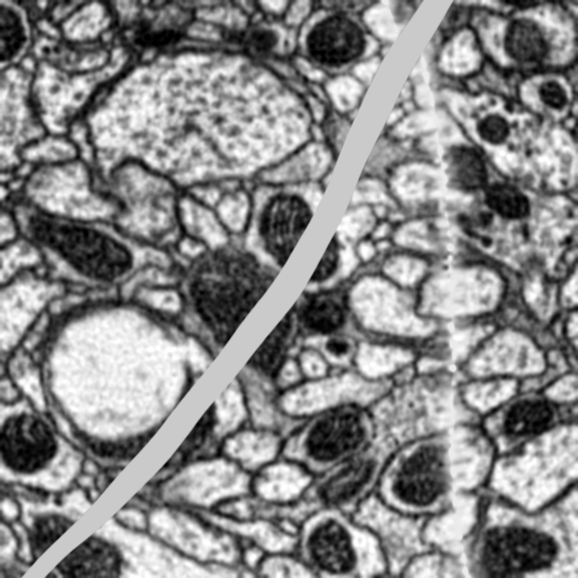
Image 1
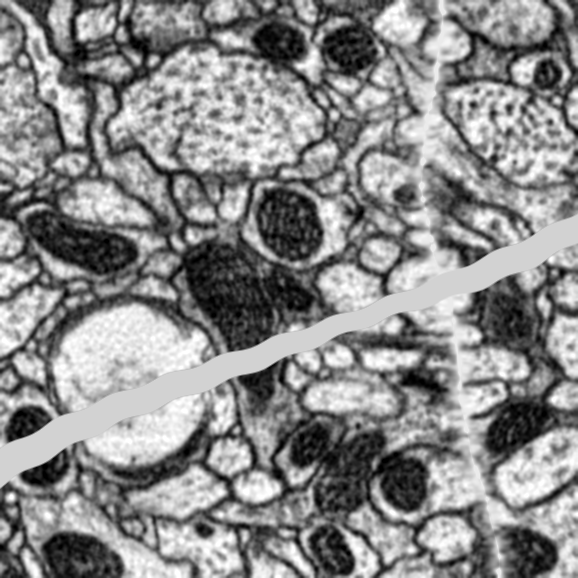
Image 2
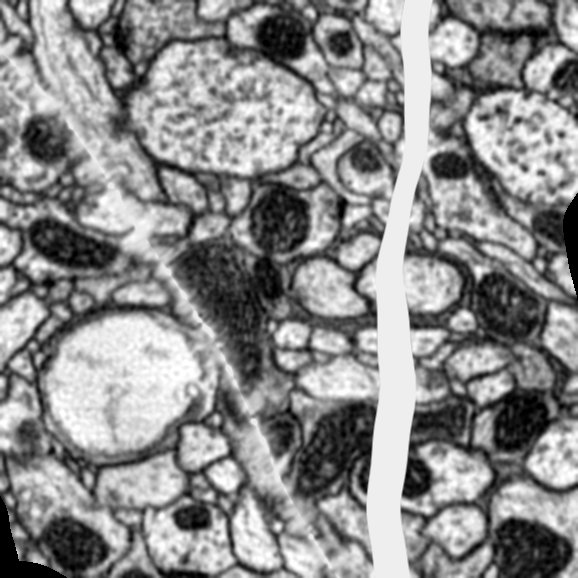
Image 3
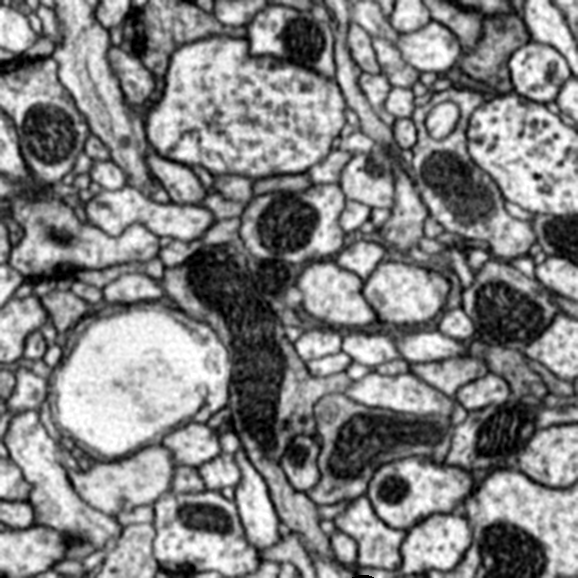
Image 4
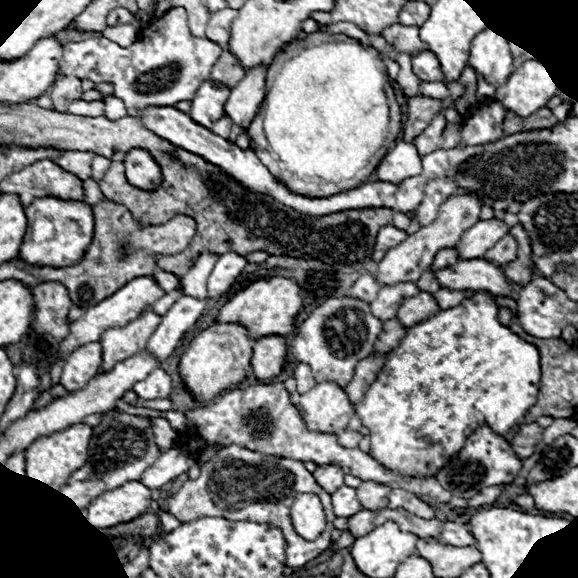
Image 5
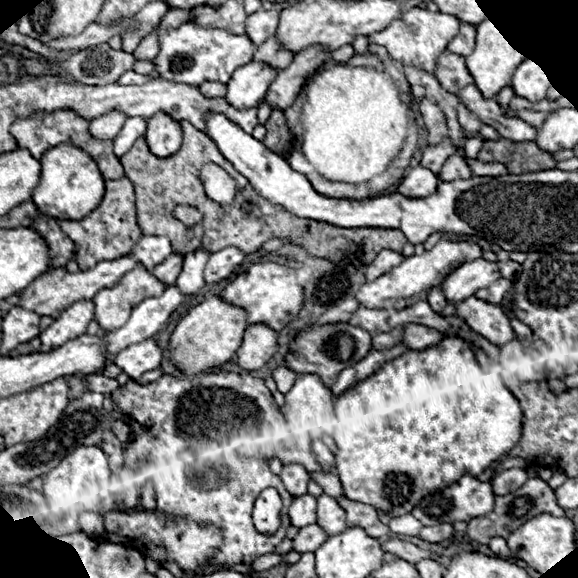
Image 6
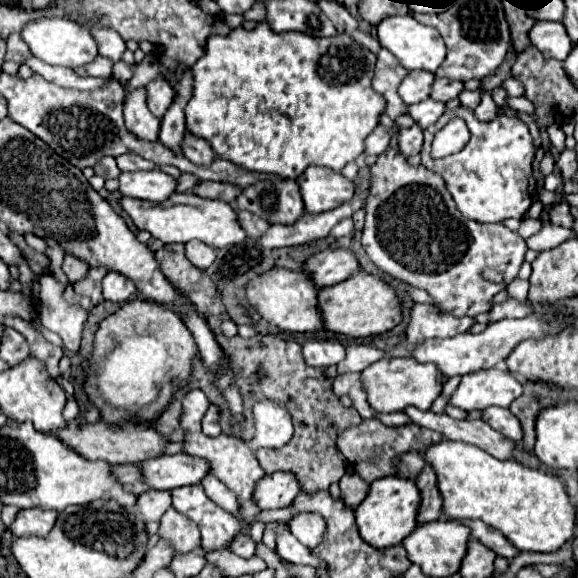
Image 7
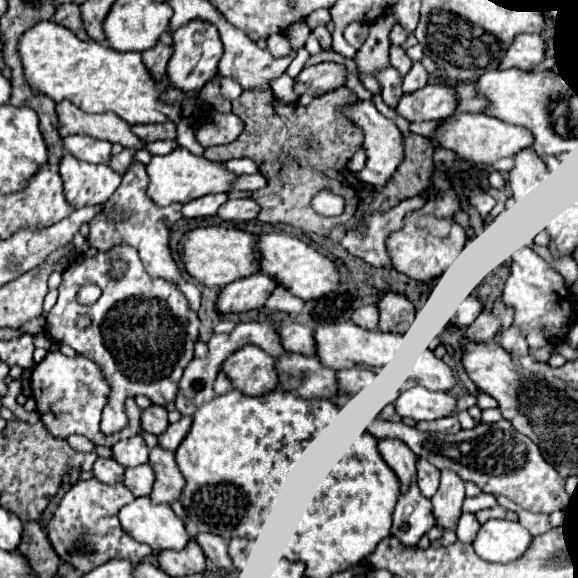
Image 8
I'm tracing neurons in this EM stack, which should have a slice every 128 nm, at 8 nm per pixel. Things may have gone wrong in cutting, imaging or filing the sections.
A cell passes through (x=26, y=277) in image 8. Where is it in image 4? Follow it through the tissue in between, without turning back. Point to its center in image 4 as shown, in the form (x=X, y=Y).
(x=563, y=276)

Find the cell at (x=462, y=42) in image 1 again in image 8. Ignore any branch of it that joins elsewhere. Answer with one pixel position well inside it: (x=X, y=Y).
(x=155, y=524)

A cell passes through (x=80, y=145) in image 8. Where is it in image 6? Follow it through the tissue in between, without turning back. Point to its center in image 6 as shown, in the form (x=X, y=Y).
(x=17, y=325)

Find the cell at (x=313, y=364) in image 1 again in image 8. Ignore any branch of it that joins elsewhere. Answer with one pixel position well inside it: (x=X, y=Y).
(x=243, y=210)

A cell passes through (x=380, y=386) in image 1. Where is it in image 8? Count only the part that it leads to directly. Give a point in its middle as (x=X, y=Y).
(x=106, y=126)

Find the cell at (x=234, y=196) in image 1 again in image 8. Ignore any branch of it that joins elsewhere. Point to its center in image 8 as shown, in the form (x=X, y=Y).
(x=402, y=461)

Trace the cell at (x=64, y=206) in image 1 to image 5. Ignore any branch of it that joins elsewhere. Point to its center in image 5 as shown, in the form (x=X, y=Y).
(x=413, y=255)

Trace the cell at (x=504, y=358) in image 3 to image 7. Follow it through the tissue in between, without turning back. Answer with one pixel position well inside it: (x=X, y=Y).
(x=392, y=385)

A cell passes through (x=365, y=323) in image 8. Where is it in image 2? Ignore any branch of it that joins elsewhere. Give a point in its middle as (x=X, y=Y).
(x=164, y=263)

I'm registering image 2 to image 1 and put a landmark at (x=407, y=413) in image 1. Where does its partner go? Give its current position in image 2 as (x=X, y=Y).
(x=395, y=412)

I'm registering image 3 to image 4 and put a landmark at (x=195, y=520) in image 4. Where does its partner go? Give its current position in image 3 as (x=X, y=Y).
(x=188, y=525)

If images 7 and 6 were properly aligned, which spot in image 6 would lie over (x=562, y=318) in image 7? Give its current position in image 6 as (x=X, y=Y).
(x=52, y=436)

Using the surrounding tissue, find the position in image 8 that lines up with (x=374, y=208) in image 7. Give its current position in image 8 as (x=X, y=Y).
(x=188, y=357)

